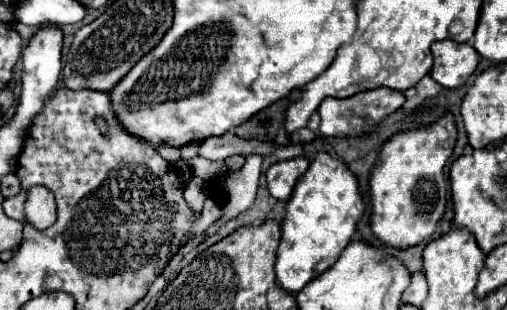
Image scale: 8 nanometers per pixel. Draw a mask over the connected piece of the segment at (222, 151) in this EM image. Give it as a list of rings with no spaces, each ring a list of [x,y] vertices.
[[[223,133],[221,137],[209,137],[201,143],[199,147],[199,155],[213,159],[213,161],[223,161],[231,155],[243,155],[249,157],[253,155],[271,155],[275,153],[277,145],[275,143],[259,143],[259,141],[245,141],[241,137],[237,137],[235,133]]]

